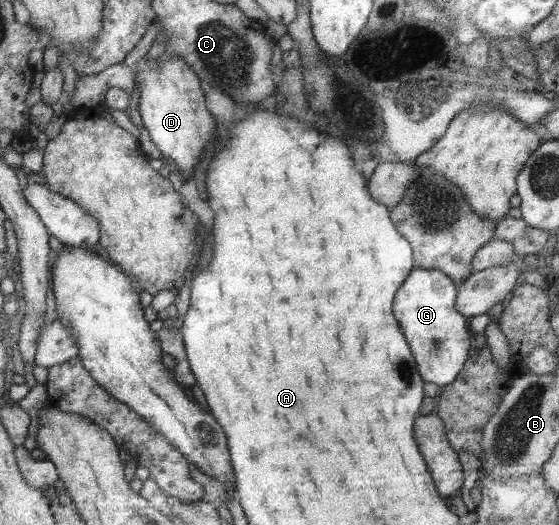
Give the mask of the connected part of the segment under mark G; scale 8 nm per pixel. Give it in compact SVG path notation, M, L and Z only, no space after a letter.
M413 268L406 277L402 290L398 290L398 302L393 302L393 314L398 314L398 326L406 330L406 342L410 342L417 370L426 382L446 386L457 378L470 350L470 336L466 318L454 306L457 287L442 271Z

